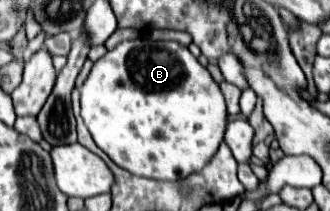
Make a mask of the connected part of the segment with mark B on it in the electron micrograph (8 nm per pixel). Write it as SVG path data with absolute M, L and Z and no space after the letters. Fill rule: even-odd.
M122 41L94 63L88 79L80 87L80 105L92 139L118 167L132 175L160 181L180 181L202 169L222 143L228 123L226 103L218 83L188 47L174 41Z

